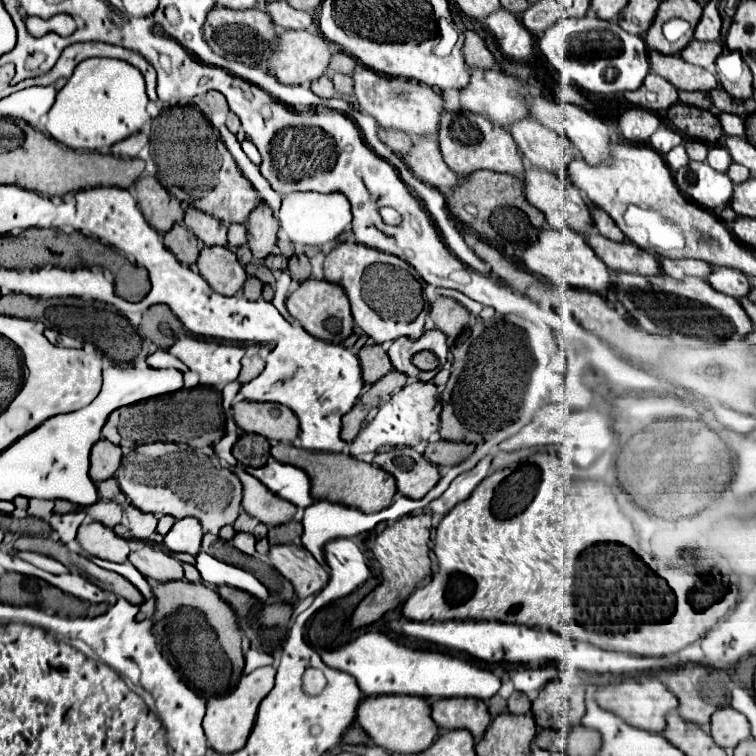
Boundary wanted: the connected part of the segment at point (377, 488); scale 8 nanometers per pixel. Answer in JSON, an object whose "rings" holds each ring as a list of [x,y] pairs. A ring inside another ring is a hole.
{"rings":[[[275,444],[271,448],[271,454],[283,462],[297,466],[307,472],[311,480],[311,496],[315,500],[331,500],[337,504],[353,506],[363,512],[379,512],[387,506],[391,506],[393,496],[397,492],[395,478],[385,472],[383,468],[375,464],[367,464],[363,460],[357,460],[351,454],[331,454],[331,452],[307,452],[303,448],[295,448],[293,444]]]}

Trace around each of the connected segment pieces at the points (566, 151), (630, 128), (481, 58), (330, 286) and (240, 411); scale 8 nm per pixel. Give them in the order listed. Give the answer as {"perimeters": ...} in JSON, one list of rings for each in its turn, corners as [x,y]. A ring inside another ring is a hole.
{"perimeters":[[[[523,118],[509,126],[519,152],[533,164],[545,166],[549,172],[567,180],[567,164],[575,158],[575,150],[567,136],[555,134],[531,118]]],[[[637,106],[625,110],[619,120],[619,130],[623,138],[635,144],[645,144],[659,126],[661,126],[661,118],[655,112],[647,112],[645,108],[637,108]]],[[[465,30],[463,32],[465,36],[465,44],[463,44],[463,56],[465,56],[465,62],[469,68],[477,66],[477,68],[483,68],[483,70],[489,70],[495,66],[495,60],[493,60],[493,54],[487,50],[483,38],[473,32],[473,30]]],[[[307,278],[303,280],[297,290],[293,290],[287,300],[285,300],[285,306],[289,310],[289,314],[293,318],[297,318],[301,322],[301,326],[317,336],[317,338],[323,338],[323,340],[333,340],[333,342],[343,342],[349,334],[351,334],[351,328],[353,328],[353,316],[351,316],[351,310],[349,310],[349,300],[343,292],[343,288],[339,284],[333,284],[333,282],[327,282],[327,280],[317,280],[317,278]],[[329,316],[335,316],[341,320],[341,334],[339,336],[331,336],[331,332],[325,328],[325,320]]],[[[241,400],[233,406],[233,416],[239,428],[267,436],[267,440],[293,442],[299,434],[297,416],[283,404]]]]}

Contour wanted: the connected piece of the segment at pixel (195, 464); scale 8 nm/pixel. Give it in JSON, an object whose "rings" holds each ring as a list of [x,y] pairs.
{"rings":[[[171,442],[145,444],[143,452],[143,458],[153,460],[129,464],[125,460],[117,470],[119,488],[135,508],[155,516],[171,514],[177,520],[193,516],[205,530],[213,534],[217,534],[221,526],[235,522],[241,508],[241,482],[219,460],[201,460],[195,454],[185,452],[179,444]]]}

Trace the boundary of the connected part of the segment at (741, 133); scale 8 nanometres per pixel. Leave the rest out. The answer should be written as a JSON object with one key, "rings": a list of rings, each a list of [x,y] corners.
{"rings":[[[721,112],[721,114],[719,114],[719,120],[721,120],[723,132],[725,132],[727,136],[739,136],[739,138],[745,138],[745,120],[743,120],[741,116]]]}

